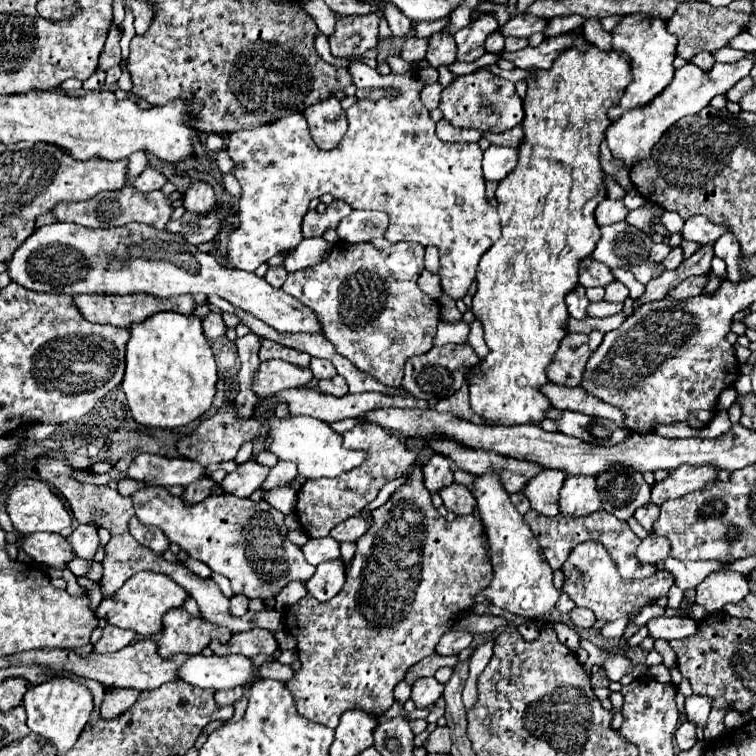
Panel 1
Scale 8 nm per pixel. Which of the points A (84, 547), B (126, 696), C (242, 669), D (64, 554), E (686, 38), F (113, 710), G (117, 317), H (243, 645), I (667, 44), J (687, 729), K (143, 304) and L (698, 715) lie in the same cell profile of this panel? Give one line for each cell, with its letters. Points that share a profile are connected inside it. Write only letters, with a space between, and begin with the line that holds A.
A
B F
C
D
E
G K
H
I
J
L

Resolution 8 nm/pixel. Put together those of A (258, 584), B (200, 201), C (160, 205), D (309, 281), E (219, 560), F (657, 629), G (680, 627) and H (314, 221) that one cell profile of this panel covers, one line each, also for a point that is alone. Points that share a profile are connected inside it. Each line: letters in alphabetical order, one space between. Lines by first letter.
A E
B
C
D
F G
H

